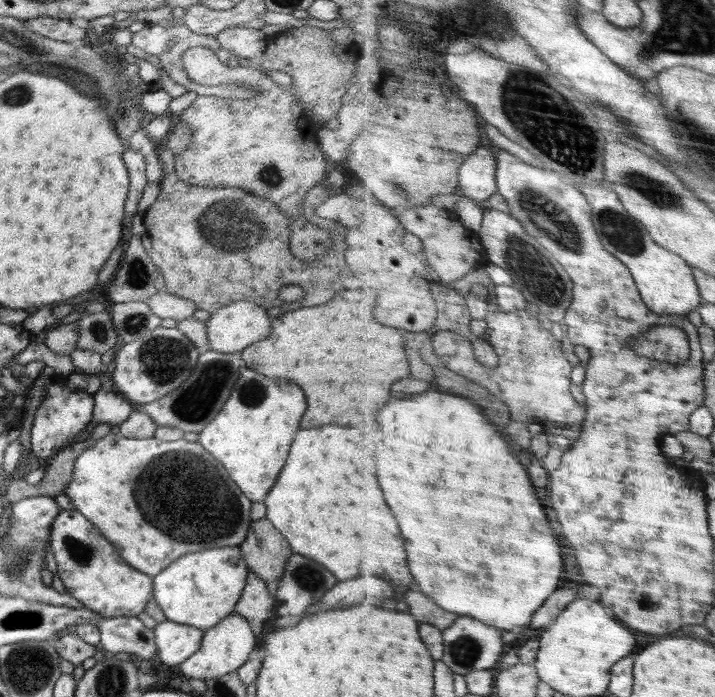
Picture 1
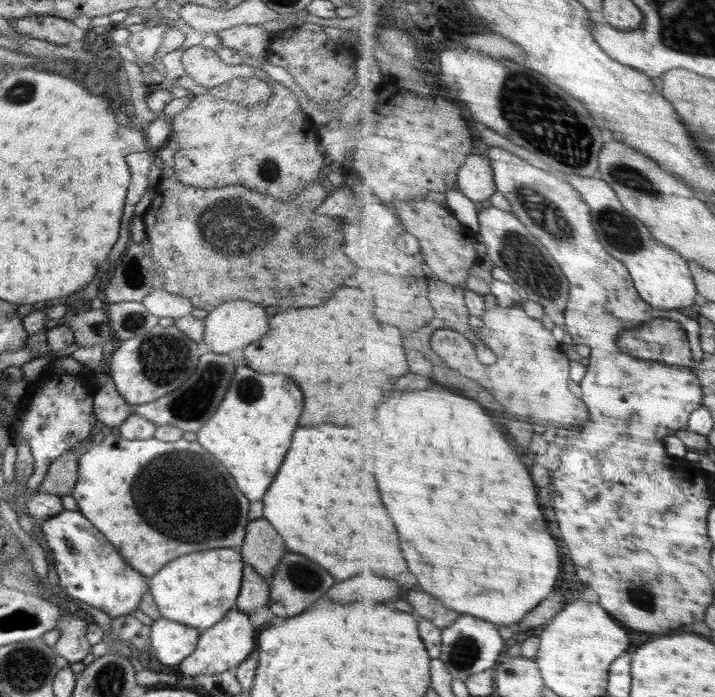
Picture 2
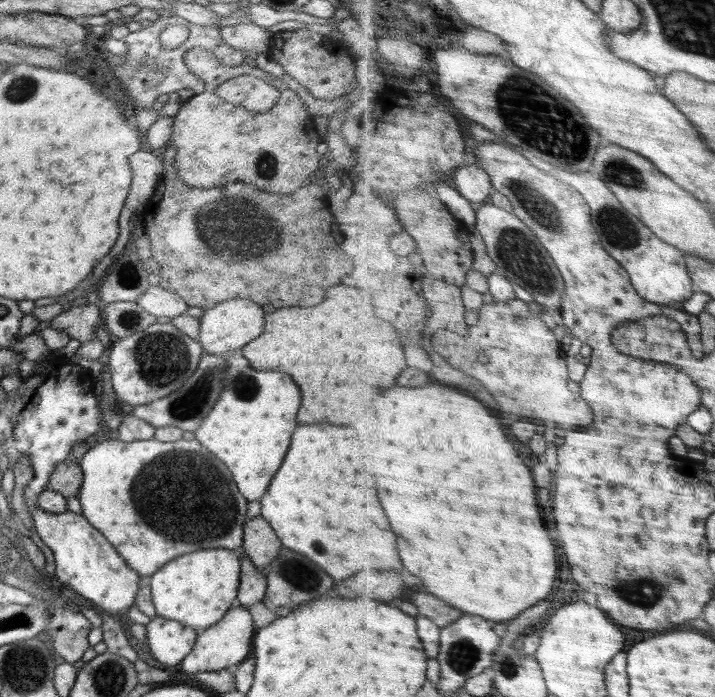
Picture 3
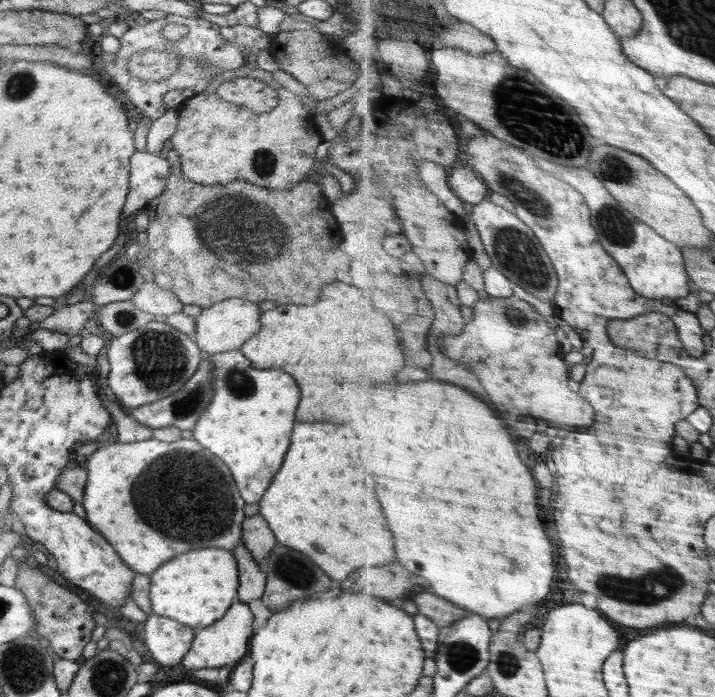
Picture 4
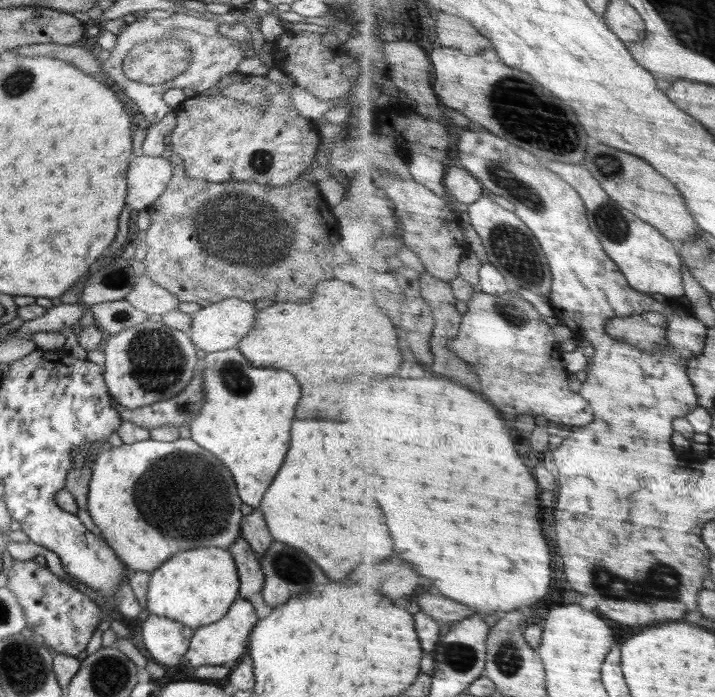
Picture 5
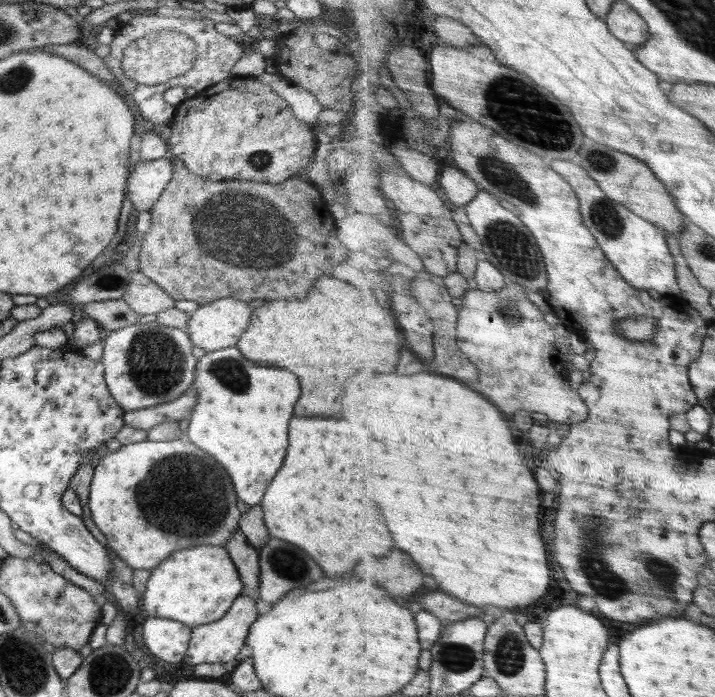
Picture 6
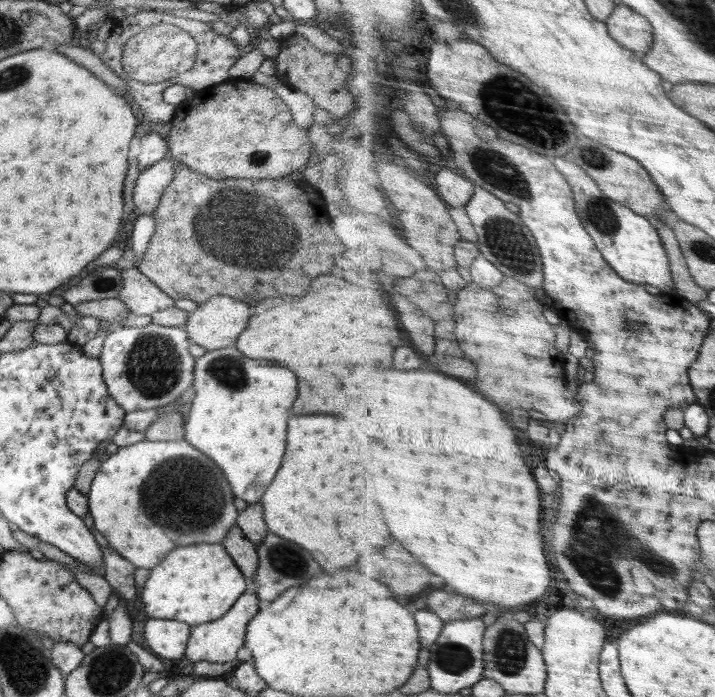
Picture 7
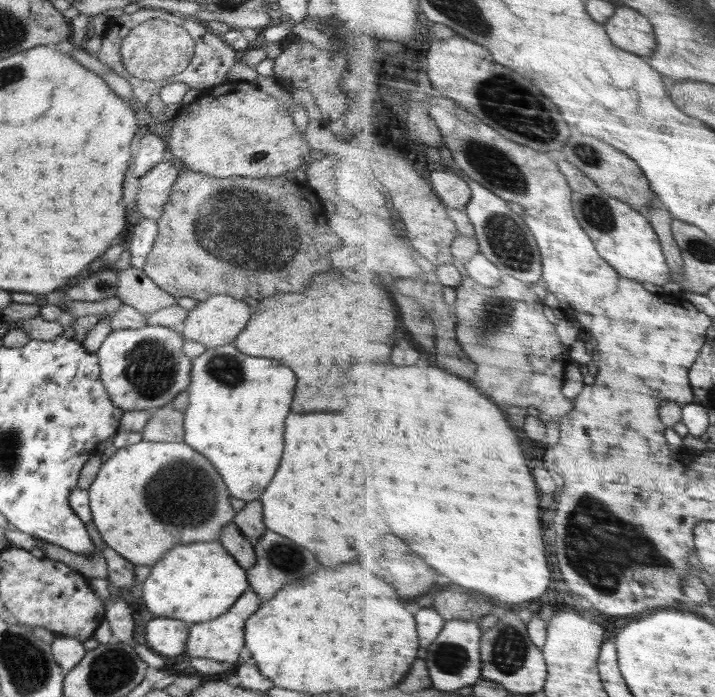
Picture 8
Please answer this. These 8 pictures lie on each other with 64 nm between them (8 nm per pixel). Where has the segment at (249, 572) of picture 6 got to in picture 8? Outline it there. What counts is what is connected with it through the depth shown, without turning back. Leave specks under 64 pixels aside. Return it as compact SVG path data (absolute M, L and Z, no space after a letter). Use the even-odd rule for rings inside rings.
M233 520L224 526L217 541L228 551L228 554L234 557L234 560L244 570L247 571L256 563L253 544L246 538L246 535Z

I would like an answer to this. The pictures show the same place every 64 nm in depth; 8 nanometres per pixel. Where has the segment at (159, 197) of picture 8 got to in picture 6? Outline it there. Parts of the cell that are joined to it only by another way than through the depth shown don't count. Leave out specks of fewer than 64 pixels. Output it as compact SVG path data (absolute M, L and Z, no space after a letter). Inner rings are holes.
M168 158L141 160L128 178L128 192L134 208L150 211L173 177L173 166Z

